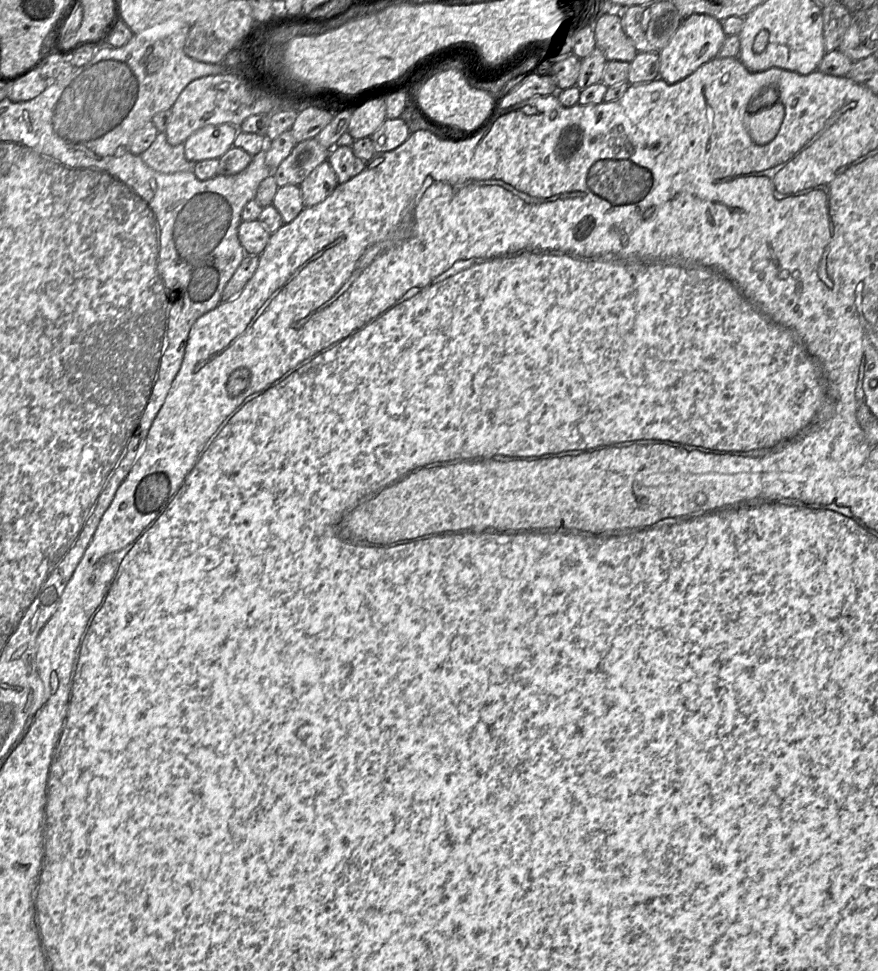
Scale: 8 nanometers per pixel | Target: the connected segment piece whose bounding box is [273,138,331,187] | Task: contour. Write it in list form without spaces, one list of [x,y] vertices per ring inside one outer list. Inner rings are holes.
[[[317,138],[297,143],[289,156],[273,170],[278,187],[300,186],[316,167],[328,160],[330,151]]]

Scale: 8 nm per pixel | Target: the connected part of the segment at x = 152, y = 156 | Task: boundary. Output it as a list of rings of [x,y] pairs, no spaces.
[[[158,132],[154,142],[140,157],[150,168],[165,174],[194,172],[196,164],[186,158],[184,143],[169,144],[165,132]]]

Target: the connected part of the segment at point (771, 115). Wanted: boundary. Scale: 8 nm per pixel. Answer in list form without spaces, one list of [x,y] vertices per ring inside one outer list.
[[[779,102],[753,115],[746,111],[747,144],[763,146],[770,143],[779,132],[783,117],[784,108]]]

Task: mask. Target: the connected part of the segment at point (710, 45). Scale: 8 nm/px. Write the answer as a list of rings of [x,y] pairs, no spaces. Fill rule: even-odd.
[[[693,14],[683,19],[669,43],[659,52],[659,78],[668,84],[675,84],[700,66],[717,57],[727,36],[721,21],[706,14]]]

